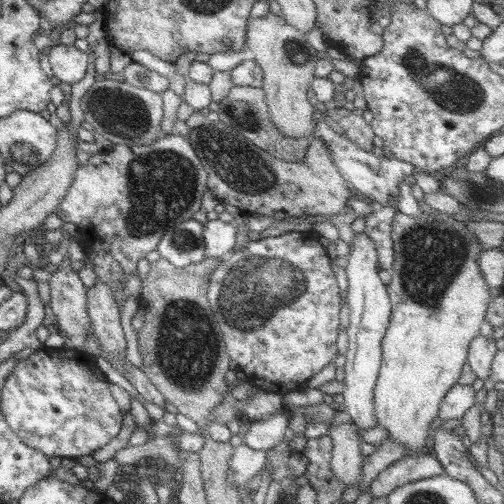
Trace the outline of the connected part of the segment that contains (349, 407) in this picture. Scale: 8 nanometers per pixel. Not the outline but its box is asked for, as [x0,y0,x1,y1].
[341,231,391,429]

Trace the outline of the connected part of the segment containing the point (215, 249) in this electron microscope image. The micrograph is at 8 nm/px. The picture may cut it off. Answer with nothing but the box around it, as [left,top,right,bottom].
[203,219,237,259]

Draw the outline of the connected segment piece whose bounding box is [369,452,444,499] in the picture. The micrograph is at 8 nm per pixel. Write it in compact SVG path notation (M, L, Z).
M430 452L420 455L408 455L392 463L383 470L369 486L371 498L388 496L395 488L423 478L432 478L444 474L444 469Z

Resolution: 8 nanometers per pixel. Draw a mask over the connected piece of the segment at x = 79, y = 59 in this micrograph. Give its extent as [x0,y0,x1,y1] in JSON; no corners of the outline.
[47,44,88,85]

